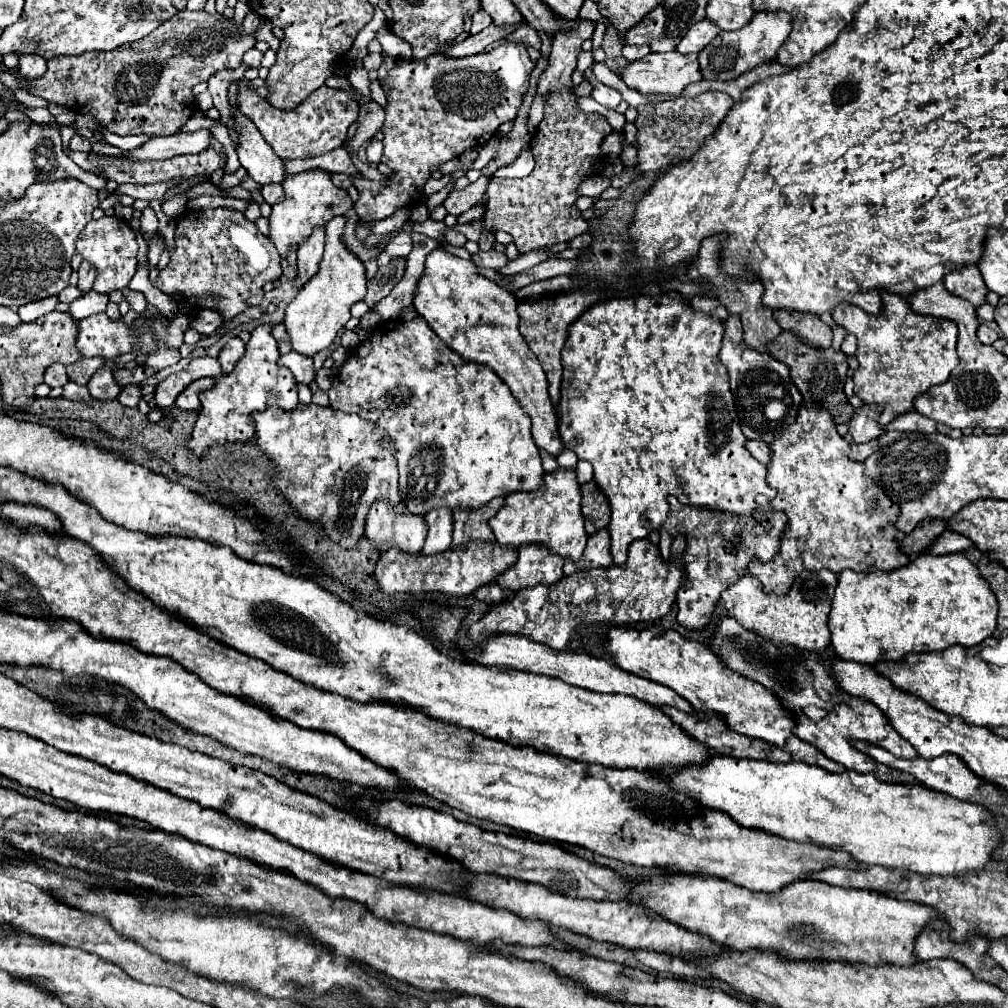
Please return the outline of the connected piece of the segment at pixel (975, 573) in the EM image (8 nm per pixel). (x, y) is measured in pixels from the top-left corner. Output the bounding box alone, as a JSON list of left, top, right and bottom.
[829,553,997,665]

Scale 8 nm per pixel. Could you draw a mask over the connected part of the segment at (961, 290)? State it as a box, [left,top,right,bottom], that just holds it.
[945,265,989,307]

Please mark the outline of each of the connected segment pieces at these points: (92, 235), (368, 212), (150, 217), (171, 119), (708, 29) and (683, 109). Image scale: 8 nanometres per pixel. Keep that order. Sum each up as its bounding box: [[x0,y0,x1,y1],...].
[[77,217,139,293],[283,43,535,221],[139,207,159,243],[29,11,255,137],[677,19,717,55],[635,91,733,171]]

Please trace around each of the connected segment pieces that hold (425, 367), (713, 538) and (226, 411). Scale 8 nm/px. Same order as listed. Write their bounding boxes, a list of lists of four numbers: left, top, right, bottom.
[[327,317,543,515],[659,495,787,629],[189,325,299,455]]

